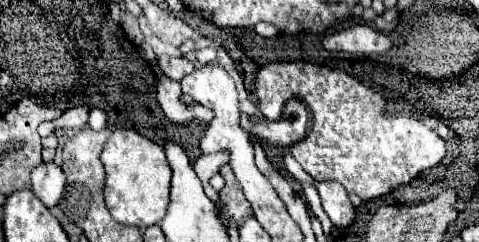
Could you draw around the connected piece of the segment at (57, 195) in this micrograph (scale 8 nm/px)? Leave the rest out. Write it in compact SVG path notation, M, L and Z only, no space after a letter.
M41 162L31 172L31 182L33 182L35 196L47 208L57 206L57 202L61 200L63 188L65 188L65 174L63 174L59 164L55 164L55 162Z

